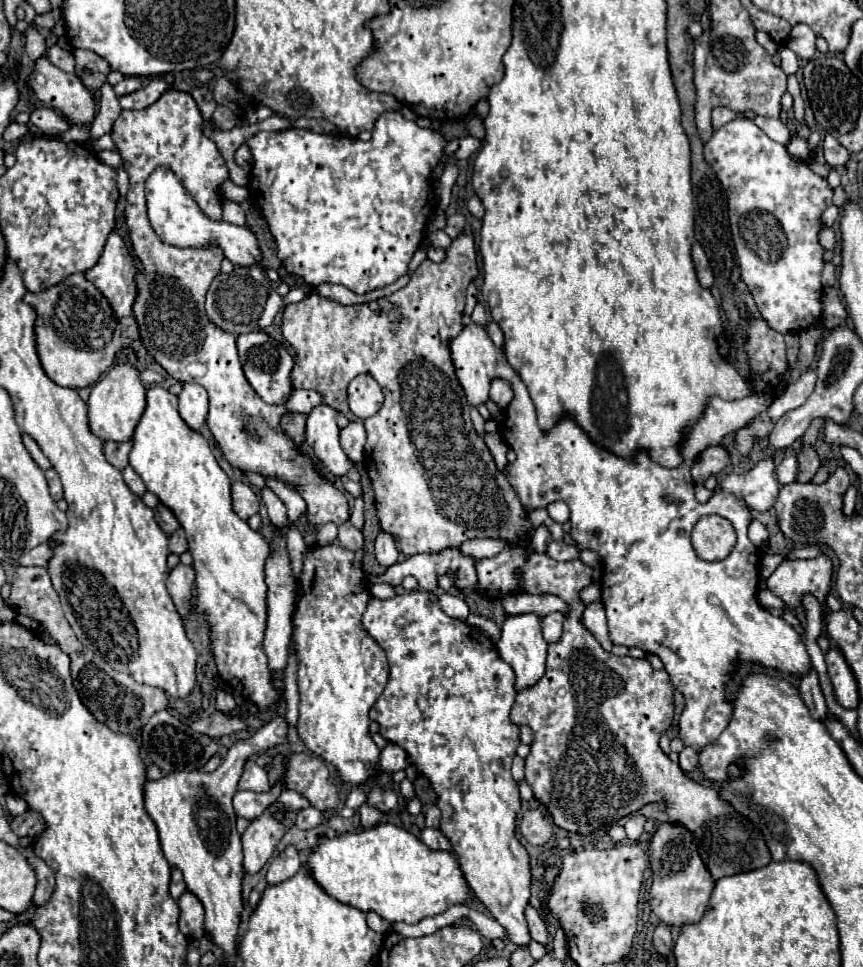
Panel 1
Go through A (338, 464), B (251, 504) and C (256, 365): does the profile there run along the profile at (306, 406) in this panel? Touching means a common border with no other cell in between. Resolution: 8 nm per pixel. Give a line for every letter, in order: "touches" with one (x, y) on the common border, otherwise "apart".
A: touches (313, 408)
B: apart
C: touches (288, 397)

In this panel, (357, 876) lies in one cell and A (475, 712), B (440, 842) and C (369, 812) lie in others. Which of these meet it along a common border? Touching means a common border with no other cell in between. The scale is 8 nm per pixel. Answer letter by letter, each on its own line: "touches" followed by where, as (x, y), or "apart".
A: touches (462, 873)
B: touches (432, 849)
C: touches (370, 827)

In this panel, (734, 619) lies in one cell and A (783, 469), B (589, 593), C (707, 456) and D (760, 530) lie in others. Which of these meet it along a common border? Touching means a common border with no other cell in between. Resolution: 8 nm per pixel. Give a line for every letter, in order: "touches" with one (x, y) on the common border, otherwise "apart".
A: touches (775, 474)
B: touches (600, 590)
C: touches (694, 462)
D: touches (753, 542)

